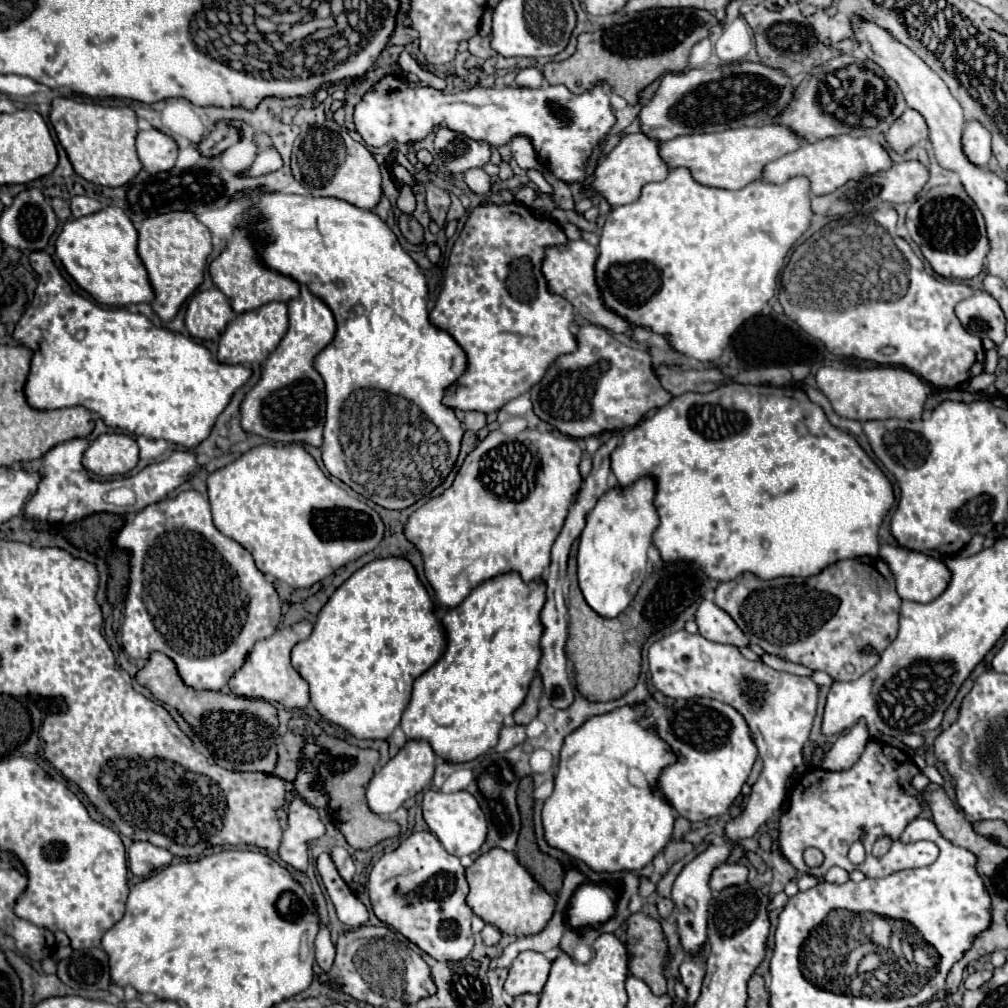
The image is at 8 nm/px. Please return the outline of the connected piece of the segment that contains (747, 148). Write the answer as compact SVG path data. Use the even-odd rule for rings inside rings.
M774 122L762 128L736 128L726 132L714 132L714 134L694 134L694 136L678 136L674 140L662 142L658 146L658 154L666 162L668 168L688 168L694 180L704 186L712 188L726 188L726 190L740 190L746 184L760 178L762 168L788 154L798 150L802 140L788 130L786 126Z

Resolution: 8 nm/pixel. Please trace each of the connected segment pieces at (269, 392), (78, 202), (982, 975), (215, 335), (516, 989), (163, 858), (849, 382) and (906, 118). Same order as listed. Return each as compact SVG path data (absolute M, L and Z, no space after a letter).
M300 288L300 296L288 302L290 326L280 346L268 356L260 380L246 392L240 402L240 426L248 434L262 436L270 442L296 442L322 448L322 424L326 412L324 382L314 370L314 356L326 348L336 332L336 322L330 308Z
M74 196L70 200L70 208L72 208L72 216L74 218L82 218L82 216L98 212L102 208L102 204L98 200L88 198L88 196Z
M976 970L976 972L972 972L972 974L966 976L964 986L966 986L968 990L976 990L976 988L980 988L984 982L988 982L990 978L992 978L992 972L990 972L990 970Z
M210 288L190 300L184 318L185 329L192 338L216 342L234 316L236 312L230 308L228 298L218 288Z
M522 952L508 970L504 990L516 998L520 994L540 994L550 972L550 962L538 952Z
M134 842L128 848L128 866L134 876L148 876L172 862L172 854L150 842Z
M824 366L816 374L820 392L830 400L834 412L858 422L868 420L918 420L922 416L928 386L908 370L902 368L870 368L870 370L838 370Z
M908 108L886 132L886 142L894 152L904 154L912 146L926 140L926 136L928 136L928 128L924 118Z

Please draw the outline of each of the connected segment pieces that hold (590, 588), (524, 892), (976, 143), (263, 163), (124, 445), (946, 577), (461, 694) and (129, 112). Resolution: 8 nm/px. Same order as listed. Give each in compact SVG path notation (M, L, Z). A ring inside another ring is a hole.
M640 478L630 488L614 488L604 494L586 516L578 546L578 584L586 604L602 618L620 616L646 578L646 552L658 528L654 494L654 480Z
M492 848L478 856L472 866L466 868L466 880L470 886L466 904L478 918L486 924L494 924L504 934L538 934L554 914L554 898L518 864L514 854L502 848Z
M980 122L966 124L962 132L962 150L966 152L966 158L978 166L986 168L990 160L990 132Z
M256 142L256 146L258 146L256 158L254 158L252 166L242 176L262 176L262 174L270 174L270 172L276 172L278 168L282 168L282 158L272 144Z
M100 434L82 460L90 474L122 476L138 464L138 444L126 434Z
M884 544L880 546L880 558L886 560L892 576L894 576L894 582L896 582L896 592L902 600L910 600L910 602L930 602L934 598L938 598L948 582L950 582L950 572L948 568L936 560L936 558L930 558L926 554L920 554L920 552L914 552L914 550L908 550L908 548L902 548L902 546L890 546L890 544Z
M508 572L482 582L458 608L448 610L442 616L446 650L440 660L414 682L412 700L400 720L400 728L404 730L406 740L426 740L434 754L450 764L470 762L486 750L494 748L504 718L514 714L514 710L524 702L528 686L536 674L538 660L542 656L540 610L544 602L544 582L526 584L516 572Z
M56 98L50 110L50 122L64 146L68 160L78 176L100 186L124 186L142 170L136 156L134 138L138 134L136 114L132 108L106 108L98 104L74 102L70 98Z

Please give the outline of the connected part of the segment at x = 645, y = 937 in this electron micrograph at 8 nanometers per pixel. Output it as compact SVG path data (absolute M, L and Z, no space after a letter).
M636 912L626 920L626 950L628 950L628 970L632 976L648 984L648 988L662 996L666 994L666 976L664 964L668 960L666 940L658 920Z

